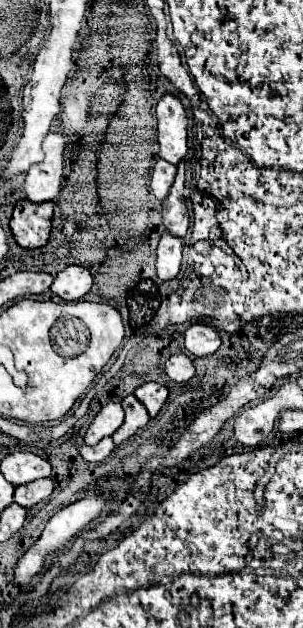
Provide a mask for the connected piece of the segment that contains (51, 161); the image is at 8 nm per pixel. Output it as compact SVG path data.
M49 133L43 141L45 159L31 167L25 177L25 197L31 203L45 203L57 199L63 181L63 153L67 135Z

